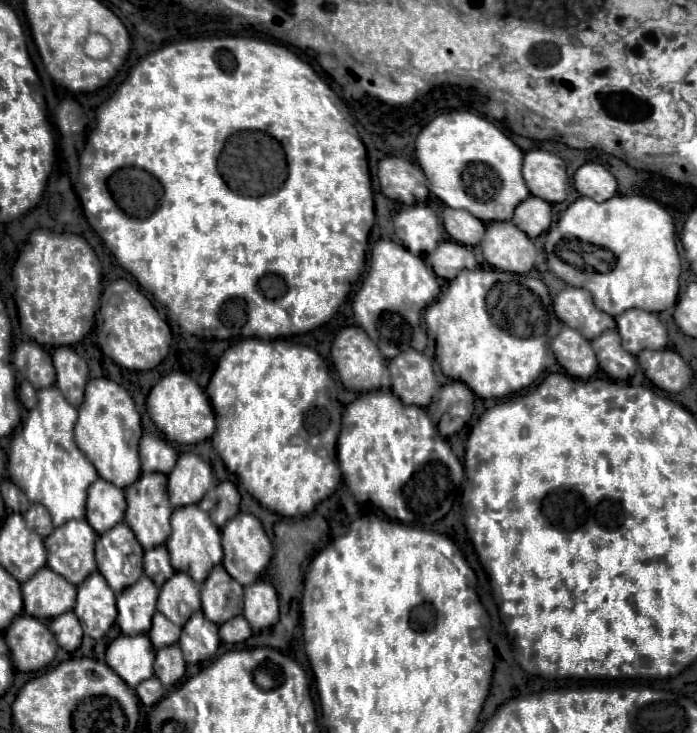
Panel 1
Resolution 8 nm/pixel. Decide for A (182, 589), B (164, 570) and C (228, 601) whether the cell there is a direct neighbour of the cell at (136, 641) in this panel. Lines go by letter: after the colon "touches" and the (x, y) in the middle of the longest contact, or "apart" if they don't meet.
A: apart
B: apart
C: apart

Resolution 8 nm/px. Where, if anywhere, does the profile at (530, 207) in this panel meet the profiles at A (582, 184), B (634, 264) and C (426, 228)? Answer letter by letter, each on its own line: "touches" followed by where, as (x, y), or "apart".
A: apart
B: touches (549, 229)
C: apart

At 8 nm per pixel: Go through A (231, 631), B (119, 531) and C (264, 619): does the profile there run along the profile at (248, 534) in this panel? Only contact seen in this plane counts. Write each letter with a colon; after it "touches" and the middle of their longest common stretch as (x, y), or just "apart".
A: apart
B: apart
C: touches (252, 582)

